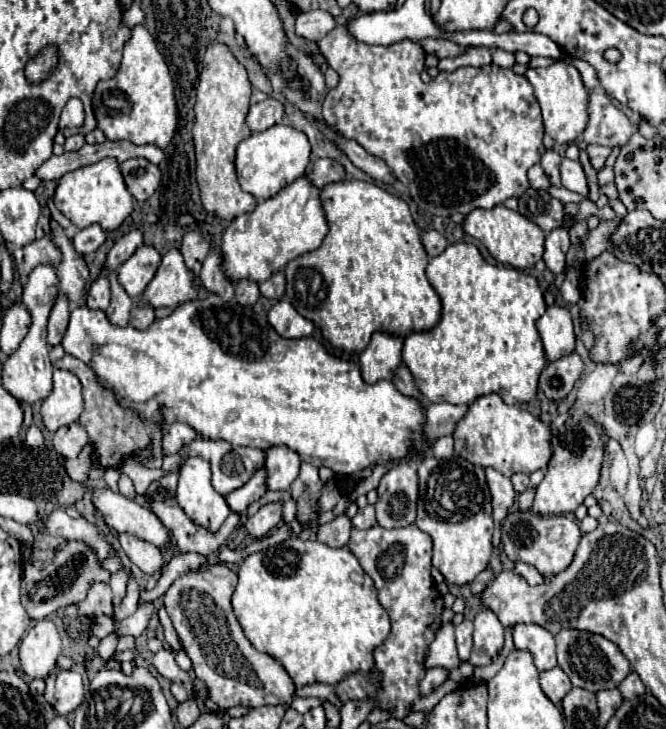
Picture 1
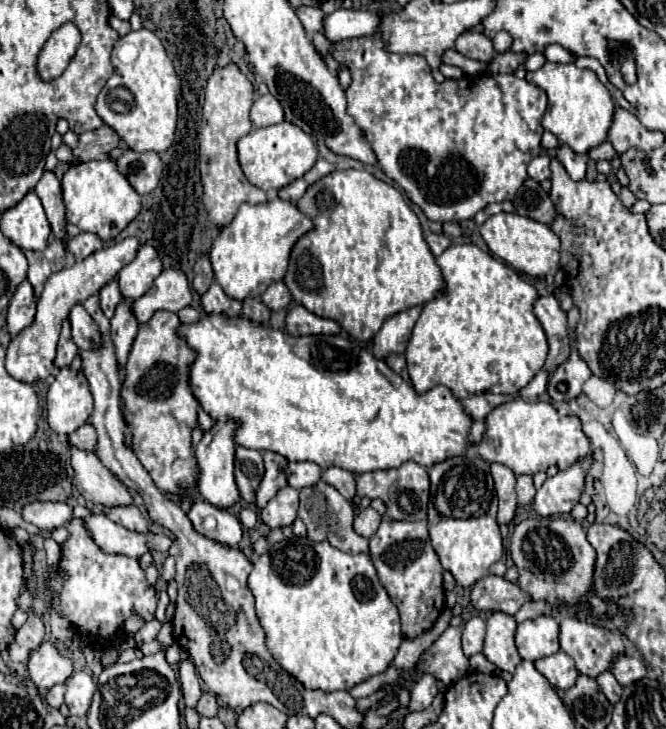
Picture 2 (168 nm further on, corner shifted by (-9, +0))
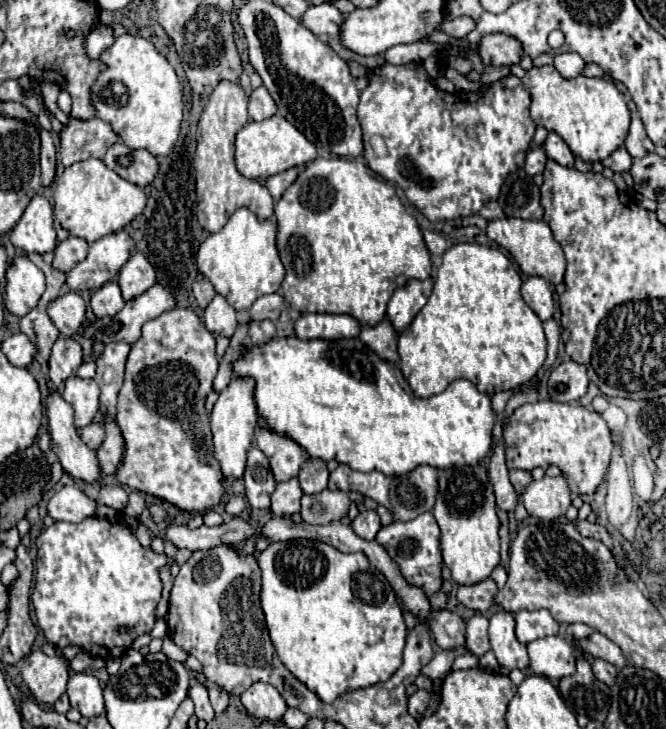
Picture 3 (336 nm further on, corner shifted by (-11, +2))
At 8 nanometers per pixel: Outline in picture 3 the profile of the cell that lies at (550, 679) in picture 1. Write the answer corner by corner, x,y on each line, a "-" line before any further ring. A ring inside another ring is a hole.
546,636
528,644
530,668
534,674
546,676
548,680
560,680
576,672
576,656
568,638

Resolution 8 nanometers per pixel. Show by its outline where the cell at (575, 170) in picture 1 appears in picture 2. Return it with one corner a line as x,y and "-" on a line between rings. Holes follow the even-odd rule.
560,146
558,148
558,160
564,164
566,172
570,174
570,178
574,178
576,182
586,178
586,158
576,154
574,150
570,150
568,146

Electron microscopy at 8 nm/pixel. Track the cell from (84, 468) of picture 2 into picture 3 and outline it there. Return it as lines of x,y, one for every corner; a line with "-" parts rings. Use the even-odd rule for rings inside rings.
56,390
46,396
46,416
52,434
52,450
56,452
62,468
84,482
98,482
100,466
96,452
90,450
76,434
72,406

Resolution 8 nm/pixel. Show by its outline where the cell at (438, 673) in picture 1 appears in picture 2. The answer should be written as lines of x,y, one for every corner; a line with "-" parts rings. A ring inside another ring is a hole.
422,674
416,688
410,694
410,710
424,710
432,704
434,696
438,694
438,680
432,674

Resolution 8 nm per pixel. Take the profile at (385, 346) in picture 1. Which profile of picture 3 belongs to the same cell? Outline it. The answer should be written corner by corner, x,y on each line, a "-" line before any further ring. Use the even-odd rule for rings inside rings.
430,276
426,280
408,280
404,286
394,290
394,294
388,302
386,316
390,318
392,326
398,332
408,328
412,318
422,310
422,306
426,304
426,300
432,292
432,286
434,286
434,278

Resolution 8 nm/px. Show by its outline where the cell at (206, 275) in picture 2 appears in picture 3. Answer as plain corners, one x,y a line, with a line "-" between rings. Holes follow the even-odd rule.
198,276
198,278
194,280
192,290
194,290
194,298
196,298
196,302
198,302
198,306
200,306
202,310
204,310
204,308
212,302
212,298
216,296
216,290
212,288
212,284
210,284
204,276

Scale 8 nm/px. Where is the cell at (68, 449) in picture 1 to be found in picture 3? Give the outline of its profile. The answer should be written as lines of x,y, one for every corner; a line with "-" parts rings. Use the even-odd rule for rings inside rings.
94,420
92,424
80,428
80,430
78,430
78,436
84,440
84,444
86,444
88,448
98,450
100,444
104,442
104,428
102,428
102,424
100,424
98,420

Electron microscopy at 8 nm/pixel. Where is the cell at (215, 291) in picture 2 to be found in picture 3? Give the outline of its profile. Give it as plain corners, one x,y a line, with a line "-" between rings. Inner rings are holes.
214,296
214,300
204,310
204,326
212,334
220,334
220,336
230,338
236,330
236,324
238,324
236,310
222,296

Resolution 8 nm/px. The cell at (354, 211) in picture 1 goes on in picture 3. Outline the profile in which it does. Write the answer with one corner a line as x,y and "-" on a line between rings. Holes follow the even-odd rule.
316,158
314,162
310,162
300,176
294,180
294,184
290,184
286,188
286,192
282,194
282,198
276,202
274,206
274,218
276,218
276,246
282,258
282,264
286,268
286,276
282,282
282,292
284,298
288,300
288,304
292,308
296,308
298,312
314,312
314,314
348,314
354,316
360,324
378,324
384,316
386,316
386,306
388,300
392,296
392,292
402,286
406,280
410,278
418,278
418,280
426,280
432,274
432,264
430,264
430,254
428,248
424,244
422,232
414,220
412,214
406,212
404,204
400,202
400,198
396,196
396,190
384,182
378,180
378,176
374,176
372,172
366,172
366,164
360,160
350,160
350,158

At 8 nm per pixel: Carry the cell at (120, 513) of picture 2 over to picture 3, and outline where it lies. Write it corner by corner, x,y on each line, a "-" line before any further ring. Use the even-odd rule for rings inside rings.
102,486
98,494
98,504
110,506
114,510
122,510
128,502
128,494
122,486

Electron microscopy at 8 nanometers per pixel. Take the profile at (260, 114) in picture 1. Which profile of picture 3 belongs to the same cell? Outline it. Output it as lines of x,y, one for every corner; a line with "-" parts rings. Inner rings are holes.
264,86
252,90
250,102
248,102
248,116
252,120
264,120
274,114
276,114
276,104
274,104
272,96
268,94
268,90

